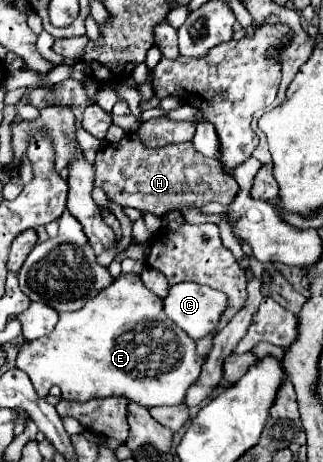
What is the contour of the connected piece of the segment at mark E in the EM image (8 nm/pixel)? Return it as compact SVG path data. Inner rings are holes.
M119 273L113 283L99 291L83 309L73 313L61 313L59 323L51 335L25 341L17 367L29 375L35 391L45 397L53 385L61 387L61 393L69 401L91 401L101 397L127 397L143 407L157 405L181 405L187 389L197 381L205 359L195 353L195 343L175 327L175 323L163 313L161 299L151 293L137 273Z

